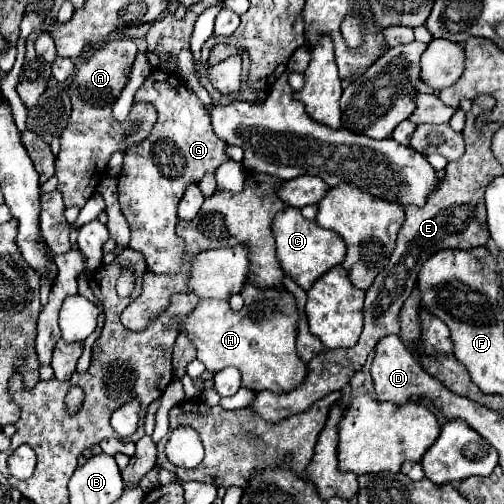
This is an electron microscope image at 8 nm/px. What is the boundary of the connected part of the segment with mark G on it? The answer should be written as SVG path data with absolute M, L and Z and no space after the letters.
M153 70L143 86L135 94L135 102L151 102L157 108L159 120L155 128L151 130L149 138L137 144L135 148L129 148L125 152L125 162L123 170L119 174L119 206L123 216L127 218L127 224L131 228L131 240L129 246L133 250L139 250L151 272L155 274L173 274L181 270L181 260L183 260L183 240L175 234L175 226L179 222L177 218L177 206L187 190L189 184L199 184L199 180L205 174L215 174L215 170L229 160L227 156L227 144L219 140L211 128L211 122L207 120L205 108L199 98L195 98L193 92L185 88L185 84L171 74L165 74L161 70Z

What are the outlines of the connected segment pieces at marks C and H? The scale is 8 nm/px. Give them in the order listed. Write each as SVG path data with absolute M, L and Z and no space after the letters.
M287 208L279 210L273 218L273 238L277 246L277 258L285 274L291 276L291 280L301 286L303 290L309 290L311 284L331 270L333 266L339 266L345 258L345 244L333 230L325 230L317 226L311 220L305 220L301 216L301 210L297 208Z
M245 284L241 290L245 300L239 312L229 308L225 300L199 300L195 310L181 320L171 324L185 332L195 346L197 360L205 364L209 372L219 372L227 366L235 366L241 372L241 386L261 392L285 392L295 388L295 384L307 374L307 364L299 360L295 352L297 338L297 306L295 296L287 290L263 290L253 284Z

